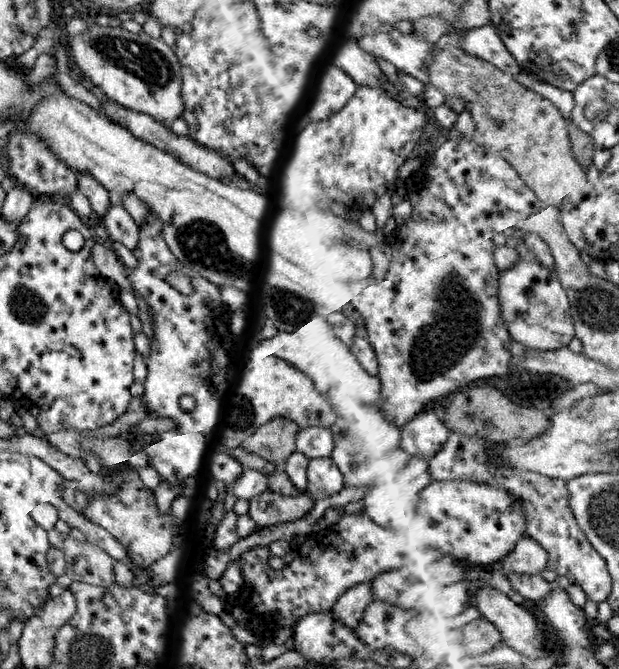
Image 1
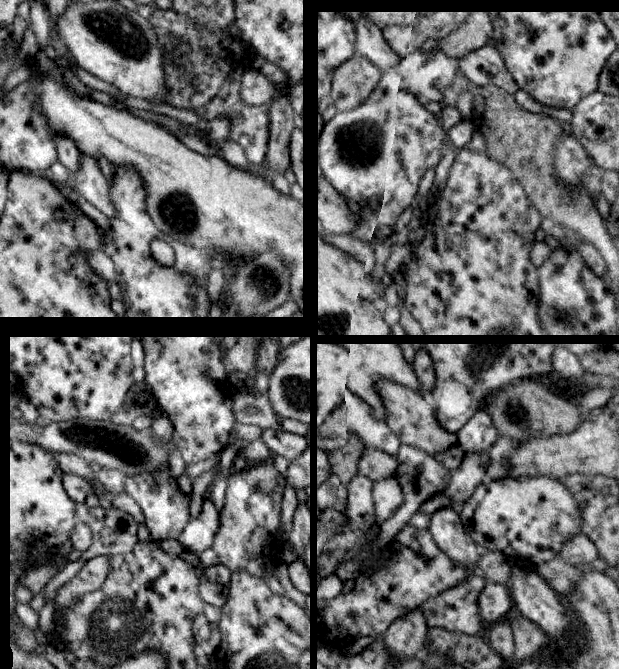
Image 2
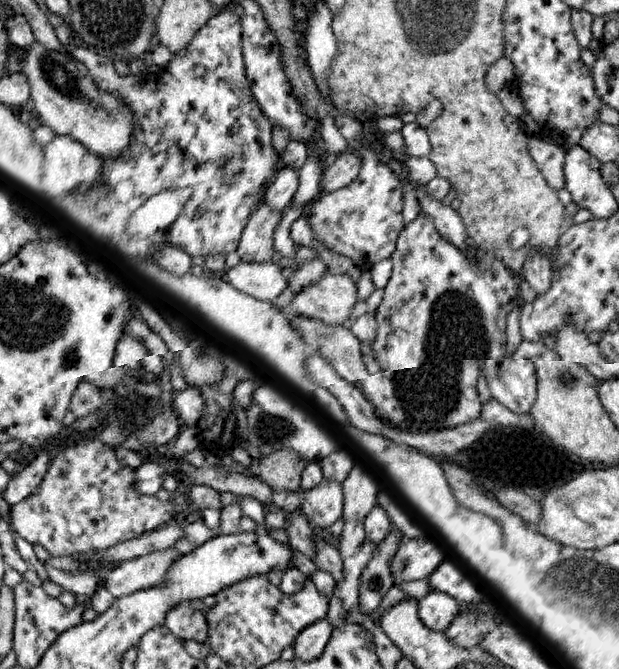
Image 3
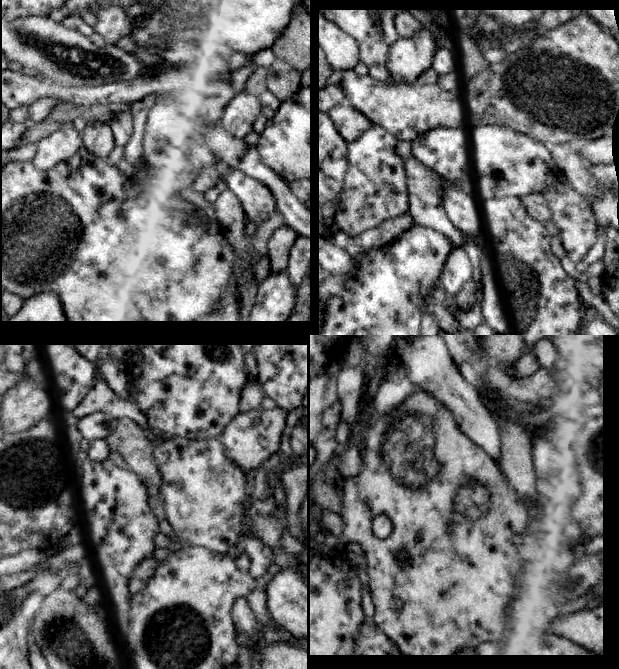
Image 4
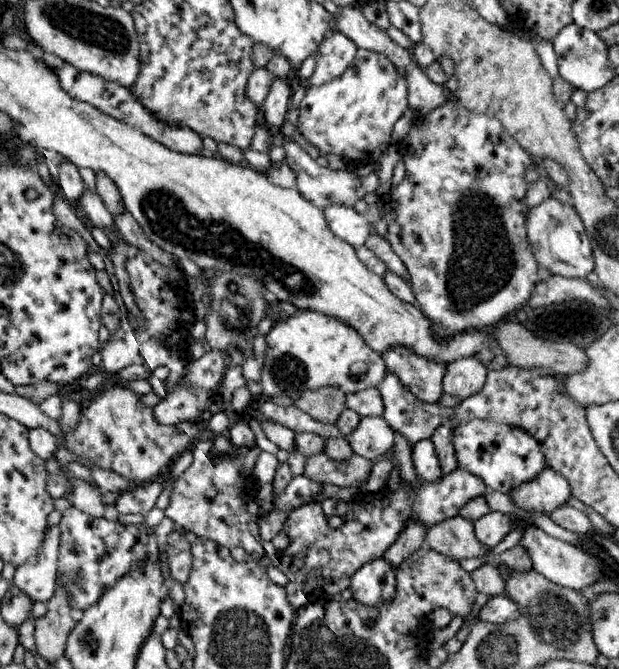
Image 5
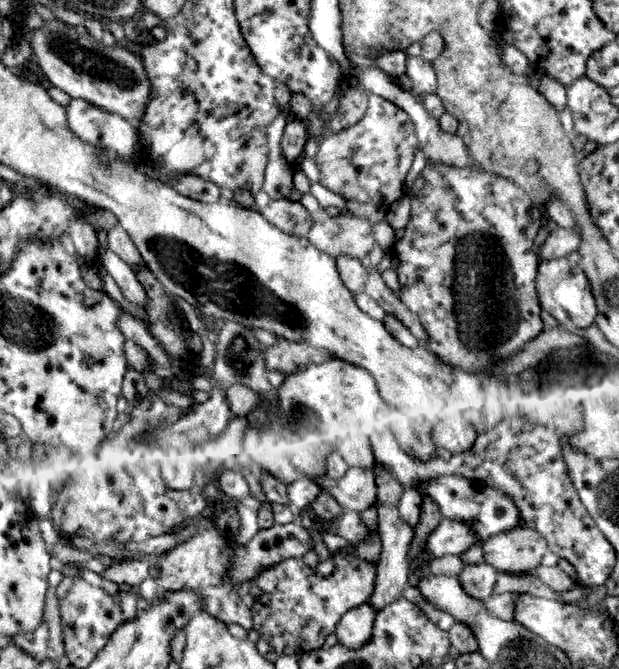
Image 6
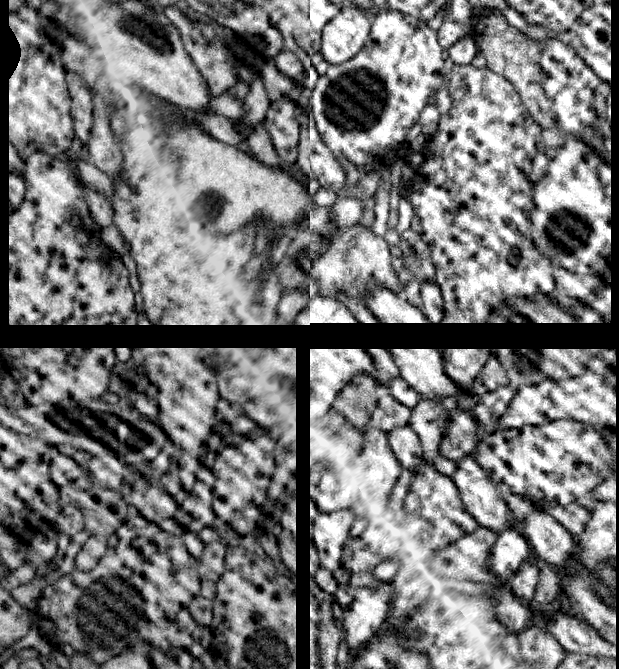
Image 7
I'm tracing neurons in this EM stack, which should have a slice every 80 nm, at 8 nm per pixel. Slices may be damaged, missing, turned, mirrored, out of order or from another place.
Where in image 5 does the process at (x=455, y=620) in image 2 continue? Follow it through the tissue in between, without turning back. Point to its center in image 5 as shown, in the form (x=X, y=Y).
(x=454, y=537)

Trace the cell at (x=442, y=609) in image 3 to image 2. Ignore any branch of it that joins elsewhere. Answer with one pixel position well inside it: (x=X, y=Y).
(x=493, y=602)

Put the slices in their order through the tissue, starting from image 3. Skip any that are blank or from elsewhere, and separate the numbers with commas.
3, 6, 5, 1, 2, 7, 4

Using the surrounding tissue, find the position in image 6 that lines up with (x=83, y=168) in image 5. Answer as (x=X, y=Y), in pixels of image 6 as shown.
(x=95, y=207)

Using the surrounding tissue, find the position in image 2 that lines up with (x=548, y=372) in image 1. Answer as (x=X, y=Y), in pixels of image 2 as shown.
(x=590, y=369)

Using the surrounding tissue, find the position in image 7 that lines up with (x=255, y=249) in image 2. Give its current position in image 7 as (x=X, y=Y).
(x=286, y=240)

